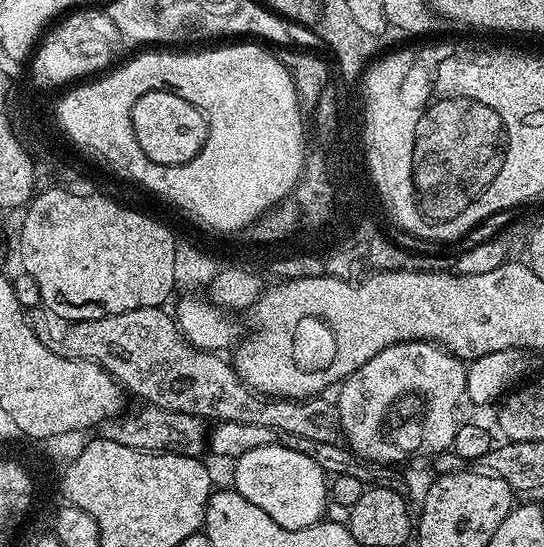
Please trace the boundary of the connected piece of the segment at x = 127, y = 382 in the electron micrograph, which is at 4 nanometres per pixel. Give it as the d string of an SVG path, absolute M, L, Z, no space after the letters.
M41 305L31 308L30 322L32 332L42 345L46 345L46 349L50 349L50 353L58 353L58 357L85 359L98 364L115 377L116 382L129 396L137 395L144 399L140 401L145 404L170 409L174 413L198 415L205 421L242 421L242 425L266 425L266 429L294 433L297 437L310 437L310 441L319 443L335 443L341 438L340 418L335 402L328 400L327 403L324 397L275 399L273 395L264 395L254 390L240 380L236 368L227 358L223 359L223 354L201 351L199 347L189 343L177 327L175 318L166 312L164 307L147 307L130 309L126 313L107 315L101 319L67 319Z

